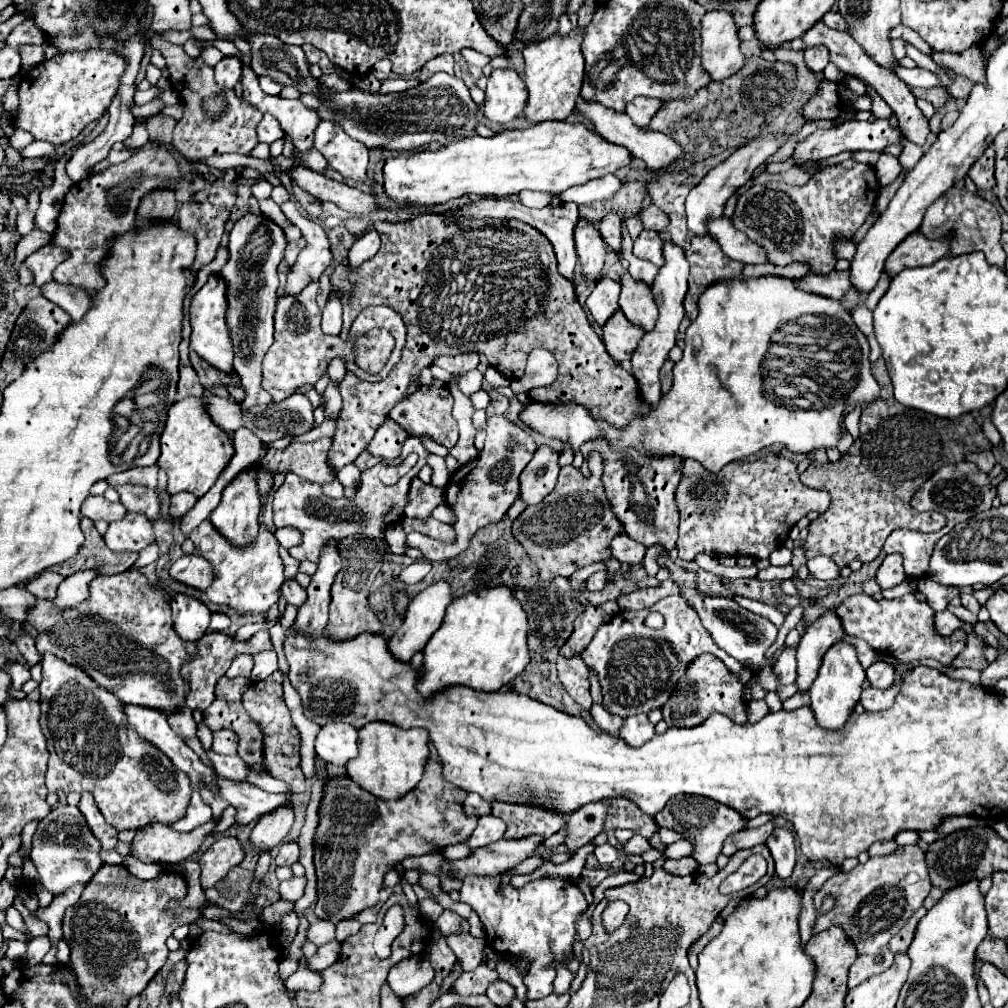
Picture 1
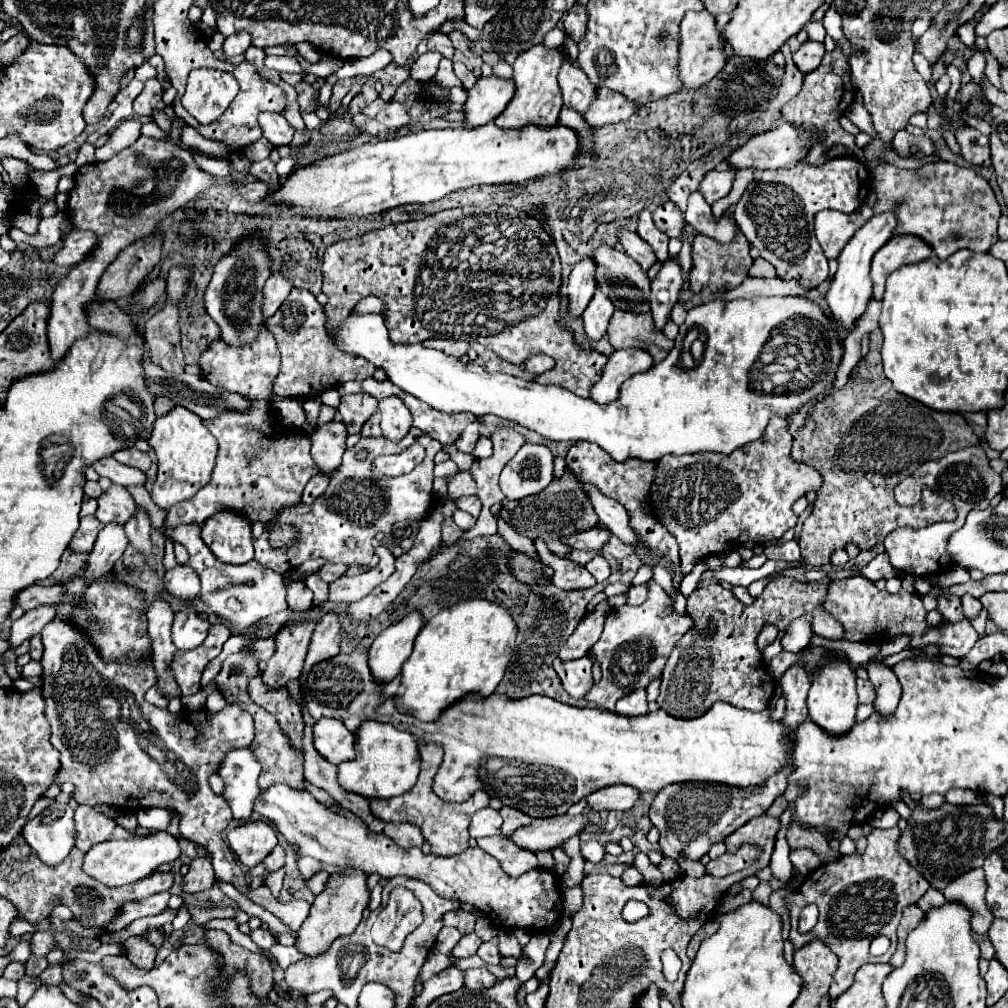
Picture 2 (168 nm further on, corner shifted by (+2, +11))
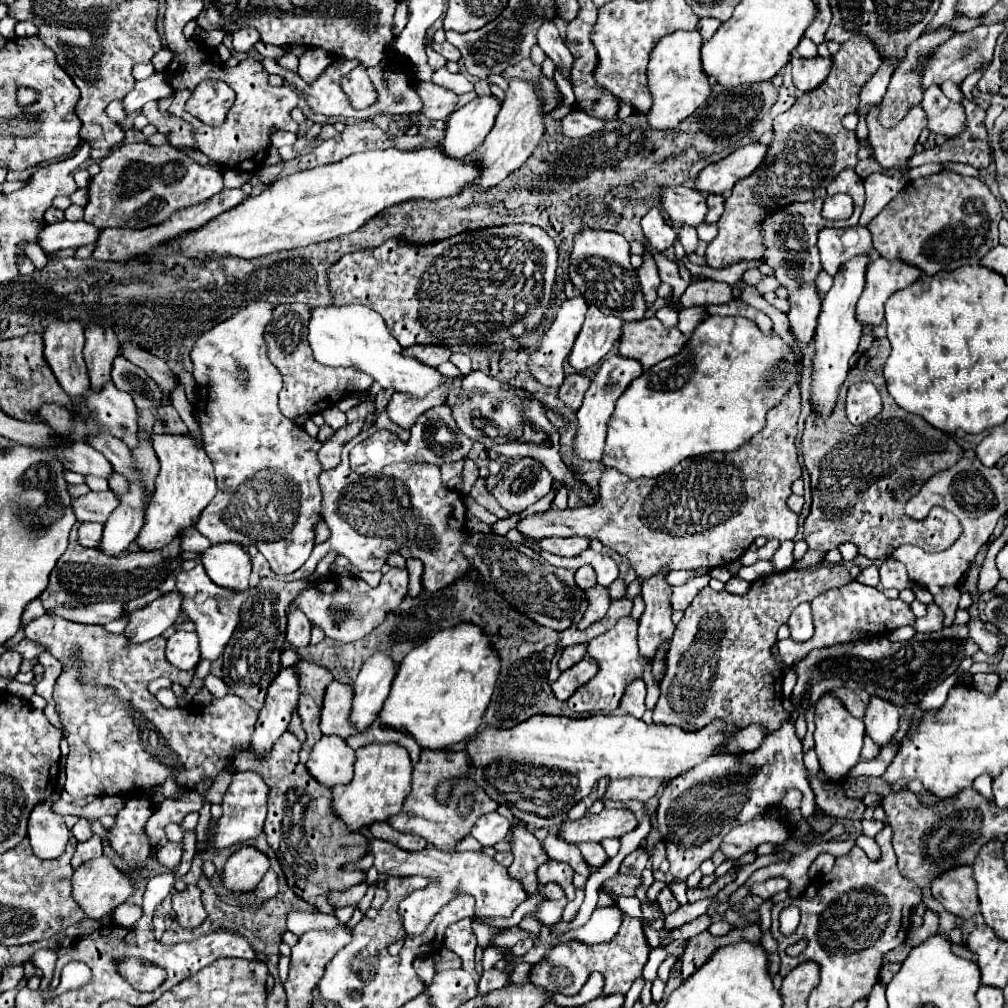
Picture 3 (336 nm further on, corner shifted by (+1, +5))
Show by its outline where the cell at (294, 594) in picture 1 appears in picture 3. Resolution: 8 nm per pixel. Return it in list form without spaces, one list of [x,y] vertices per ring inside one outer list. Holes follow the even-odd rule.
[[[289,611],[289,627],[287,627],[287,643],[293,647],[307,647],[311,635],[311,623],[301,611]]]

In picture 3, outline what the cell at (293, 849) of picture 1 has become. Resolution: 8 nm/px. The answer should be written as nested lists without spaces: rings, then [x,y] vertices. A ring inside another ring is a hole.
[[[269,869],[265,873],[265,877],[261,879],[261,883],[257,885],[255,897],[257,897],[257,901],[267,901],[267,899],[273,899],[275,895],[277,895],[277,875],[273,869]]]

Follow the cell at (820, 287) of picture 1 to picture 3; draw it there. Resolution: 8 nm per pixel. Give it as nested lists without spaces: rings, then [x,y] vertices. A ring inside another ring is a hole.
[[[691,307],[691,309],[681,309],[679,311],[679,323],[677,327],[685,333],[691,335],[693,329],[699,325],[699,319],[703,319],[707,313],[701,307]]]

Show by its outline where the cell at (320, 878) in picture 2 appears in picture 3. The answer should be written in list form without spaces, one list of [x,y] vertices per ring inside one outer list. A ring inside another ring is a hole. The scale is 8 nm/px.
[[[361,883],[361,885],[347,889],[347,895],[331,895],[331,899],[335,899],[335,903],[343,903],[343,899],[347,899],[347,903],[343,903],[343,905],[357,905],[369,887],[371,887],[369,883]]]

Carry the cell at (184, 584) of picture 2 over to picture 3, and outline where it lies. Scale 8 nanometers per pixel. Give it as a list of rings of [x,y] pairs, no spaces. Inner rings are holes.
[[[167,593],[147,607],[141,607],[129,615],[123,635],[131,643],[145,643],[153,637],[159,637],[167,627],[171,627],[179,615],[179,595]]]

